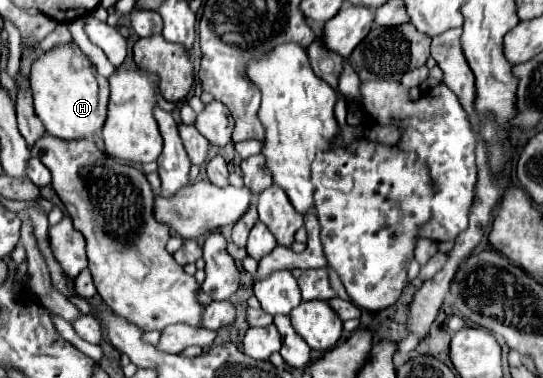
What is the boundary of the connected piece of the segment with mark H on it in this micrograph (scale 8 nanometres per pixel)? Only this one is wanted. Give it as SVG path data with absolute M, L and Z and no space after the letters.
M73 41L59 43L33 61L31 89L35 111L47 133L61 139L81 139L101 131L107 115L109 83L95 71L89 57L83 55Z

